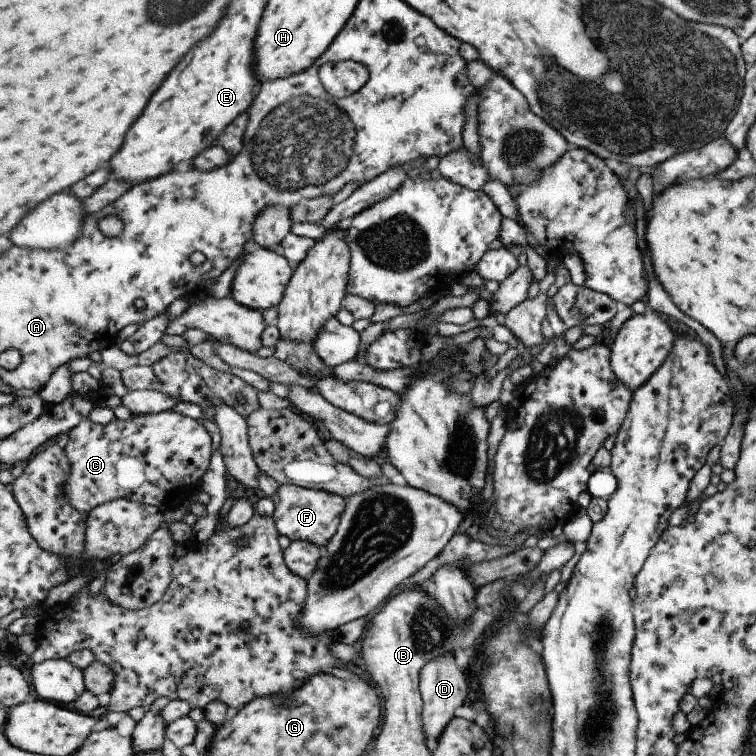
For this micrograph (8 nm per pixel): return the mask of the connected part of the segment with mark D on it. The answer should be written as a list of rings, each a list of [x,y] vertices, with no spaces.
[[[447,654],[434,659],[422,671],[420,690],[422,691],[422,700],[424,701],[422,716],[426,740],[433,738],[438,742],[447,726],[455,719],[455,710],[460,706],[467,705],[469,684],[465,680],[465,676],[466,672],[458,666],[458,660],[455,659],[453,654]]]

